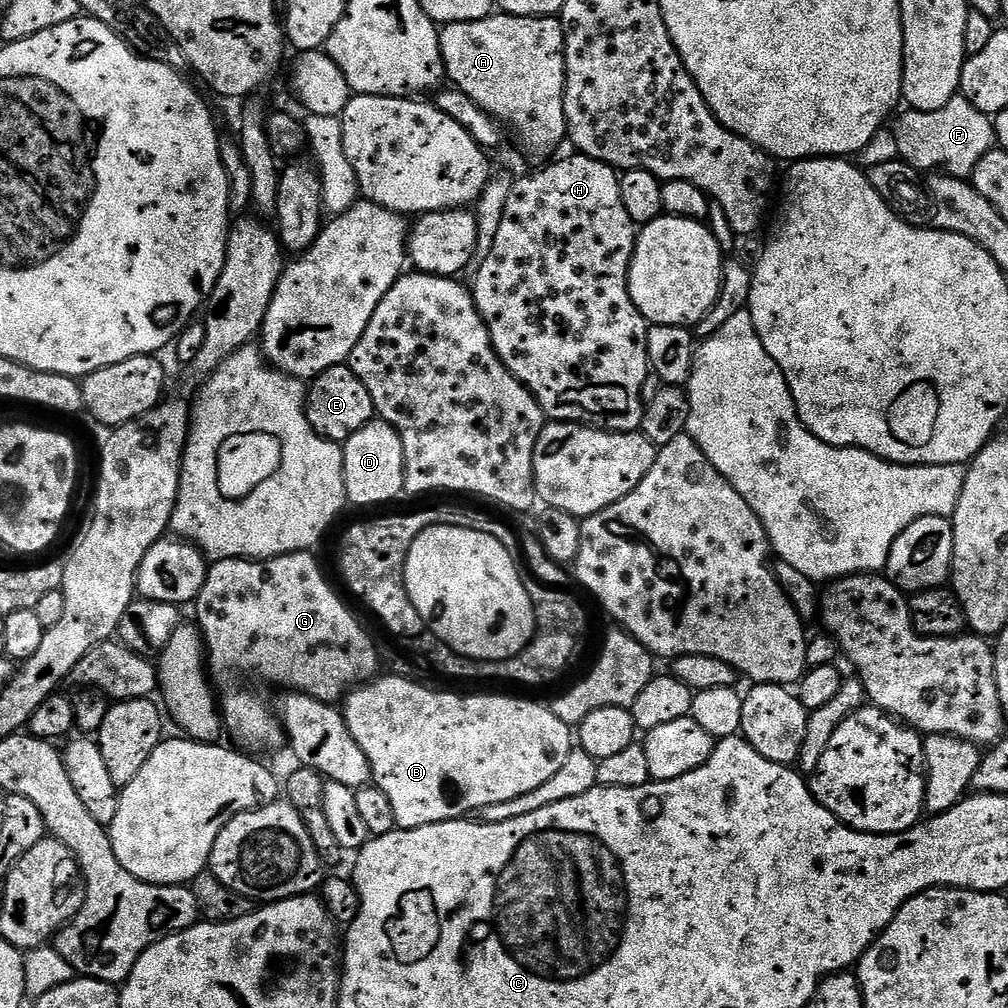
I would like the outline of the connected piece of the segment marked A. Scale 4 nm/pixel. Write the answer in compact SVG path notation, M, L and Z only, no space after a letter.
M493 14L485 20L471 20L470 22L458 22L457 24L445 24L439 29L440 53L444 59L444 70L447 79L462 94L469 96L474 103L486 114L490 114L505 129L510 130L520 139L520 144L532 156L548 156L560 143L565 143L568 135L568 123L564 113L564 28L559 19L554 16L510 16L507 14Z

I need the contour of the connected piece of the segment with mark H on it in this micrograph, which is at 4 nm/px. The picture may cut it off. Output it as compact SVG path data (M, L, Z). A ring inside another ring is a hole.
M571 154L557 164L548 164L529 176L515 181L510 190L510 198L506 198L506 211L502 214L502 226L498 226L498 235L494 238L494 246L486 258L479 261L480 269L476 272L476 281L471 281L472 297L483 318L492 339L492 348L496 357L503 362L506 370L518 378L530 390L530 394L540 404L545 417L552 422L583 424L589 428L603 428L606 432L639 432L643 422L646 405L644 383L650 380L648 362L648 329L650 327L644 315L634 306L628 289L628 271L632 265L632 255L636 252L637 225L633 224L630 214L626 214L626 206L622 206L620 193L620 176L617 169L606 162L598 162L589 156Z

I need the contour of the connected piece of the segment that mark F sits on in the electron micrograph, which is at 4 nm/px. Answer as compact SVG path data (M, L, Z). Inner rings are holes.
M959 94L936 111L907 109L896 124L897 157L919 172L943 170L960 179L969 179L978 162L995 147L995 144L991 117L978 111L968 99Z

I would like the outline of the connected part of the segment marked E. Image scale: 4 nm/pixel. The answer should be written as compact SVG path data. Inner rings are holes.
M347 363L330 366L315 380L307 385L308 401L302 404L302 410L310 422L310 426L323 440L332 440L338 445L343 445L362 426L366 426L376 416L374 398L370 398L370 390L362 386L358 374Z

